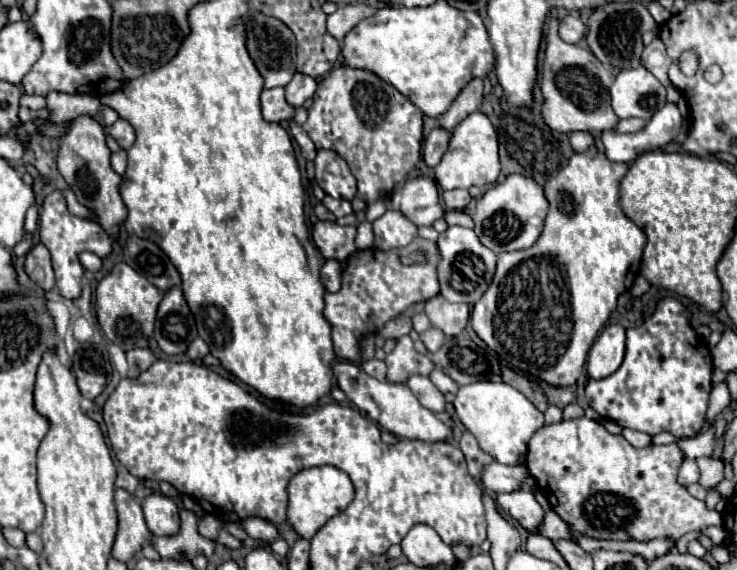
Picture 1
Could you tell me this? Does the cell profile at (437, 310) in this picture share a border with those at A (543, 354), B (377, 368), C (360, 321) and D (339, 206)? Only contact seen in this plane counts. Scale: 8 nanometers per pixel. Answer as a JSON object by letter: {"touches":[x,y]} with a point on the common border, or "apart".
{"A":{"touches":[469,314]},"B":"apart","C":{"touches":[432,297]},"D":"apart"}

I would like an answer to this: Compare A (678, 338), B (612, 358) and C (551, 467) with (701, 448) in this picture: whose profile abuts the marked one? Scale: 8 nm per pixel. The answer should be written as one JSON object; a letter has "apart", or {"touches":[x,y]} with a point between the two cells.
{"A":{"touches":[693,435]},"B":"apart","C":{"touches":[681,450]}}

